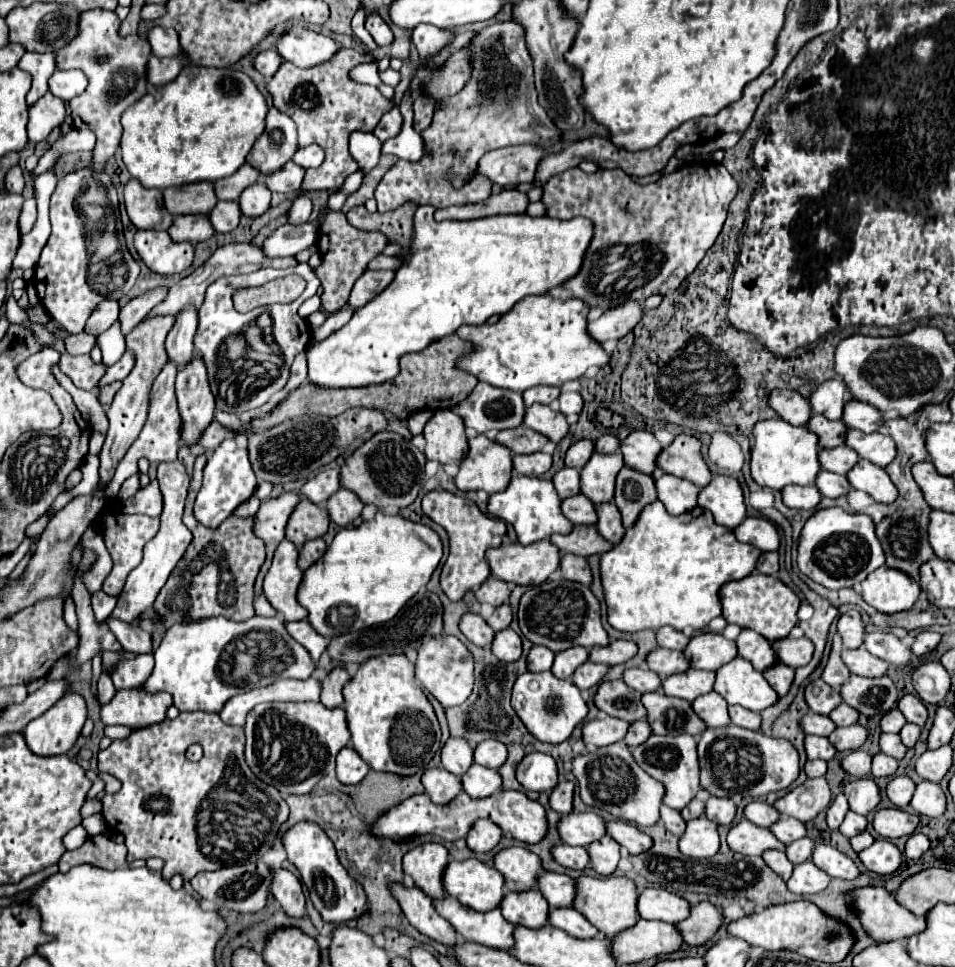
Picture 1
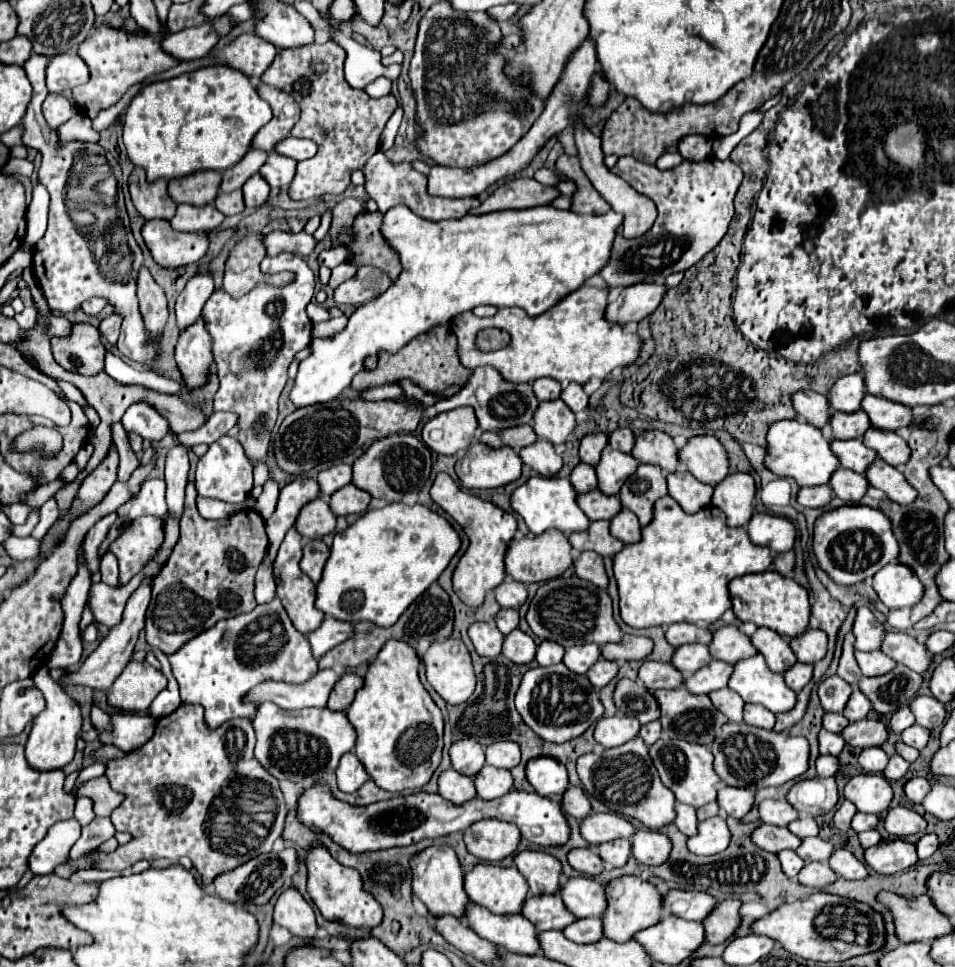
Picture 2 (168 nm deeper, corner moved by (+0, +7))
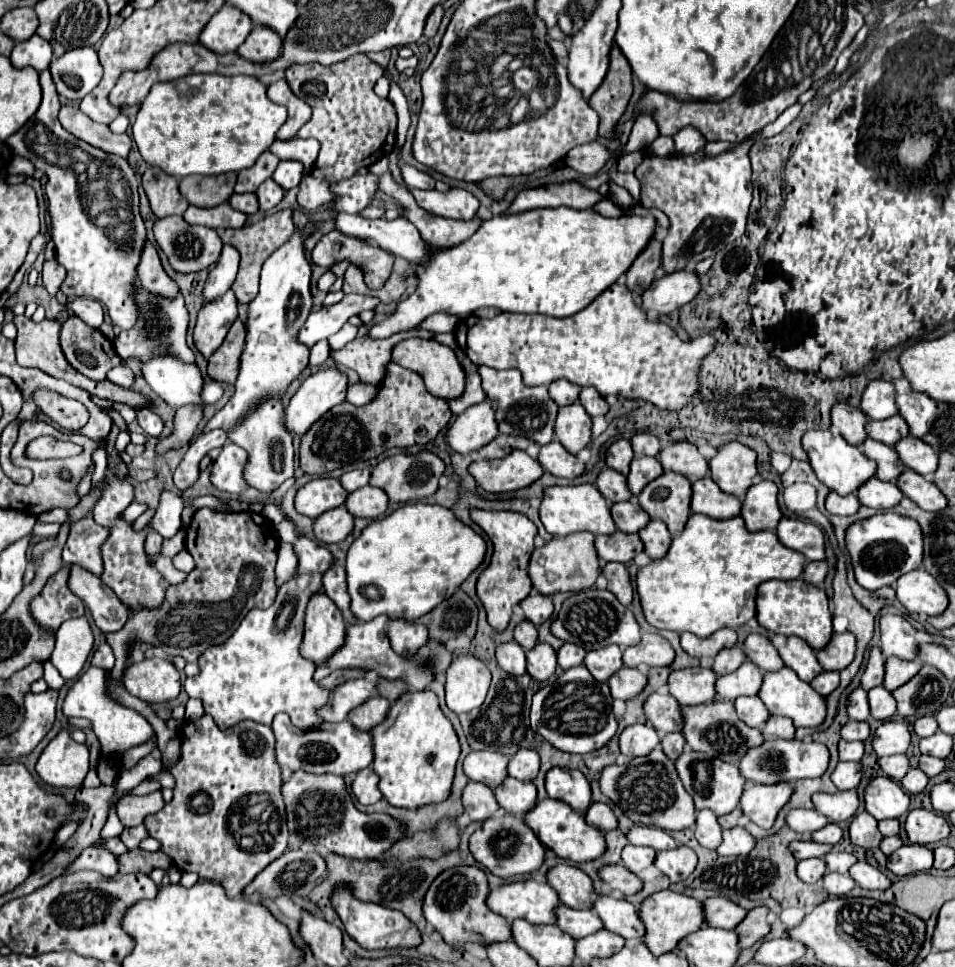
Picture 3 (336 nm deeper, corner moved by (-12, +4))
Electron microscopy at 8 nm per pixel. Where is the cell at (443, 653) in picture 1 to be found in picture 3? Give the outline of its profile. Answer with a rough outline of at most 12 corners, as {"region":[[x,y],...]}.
{"region":[[460,655],[446,671],[446,705],[456,715],[480,707],[488,667]]}

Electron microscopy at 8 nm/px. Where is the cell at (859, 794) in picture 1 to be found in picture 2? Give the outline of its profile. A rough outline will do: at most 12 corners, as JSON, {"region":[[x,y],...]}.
{"region":[[858,774],[844,796],[860,812],[880,814],[892,788],[882,774]]}

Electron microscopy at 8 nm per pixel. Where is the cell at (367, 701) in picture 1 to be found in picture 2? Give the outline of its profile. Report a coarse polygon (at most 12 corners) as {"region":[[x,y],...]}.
{"region":[[406,642],[348,708],[354,754],[390,792],[424,786],[442,714]]}

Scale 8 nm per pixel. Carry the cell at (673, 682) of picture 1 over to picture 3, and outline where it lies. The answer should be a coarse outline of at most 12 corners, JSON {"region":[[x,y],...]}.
{"region":[[752,661],[718,677],[718,697],[758,695],[764,671]]}

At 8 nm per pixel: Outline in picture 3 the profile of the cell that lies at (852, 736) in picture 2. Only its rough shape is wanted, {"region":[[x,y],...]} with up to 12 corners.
{"region":[[884,721],[874,735],[878,757],[906,753],[904,721]]}

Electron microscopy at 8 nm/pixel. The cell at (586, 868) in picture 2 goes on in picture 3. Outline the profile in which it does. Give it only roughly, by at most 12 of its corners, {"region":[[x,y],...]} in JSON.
{"region":[[606,865],[600,877],[612,891],[630,897],[642,889],[624,865]]}

